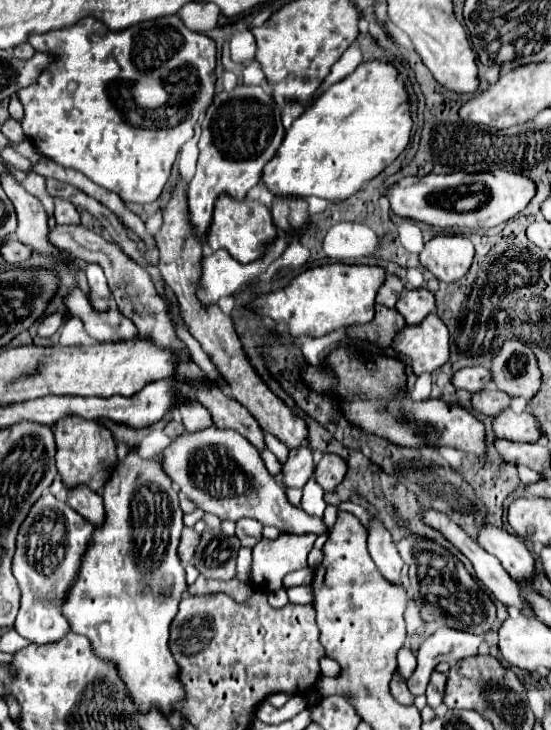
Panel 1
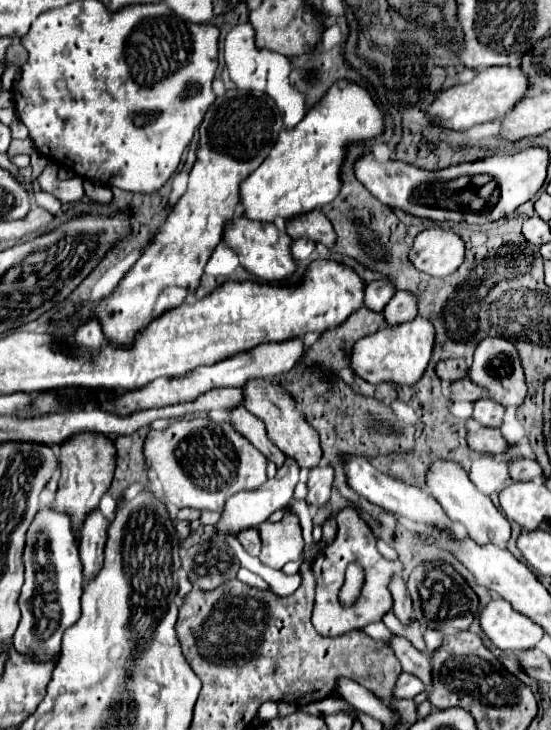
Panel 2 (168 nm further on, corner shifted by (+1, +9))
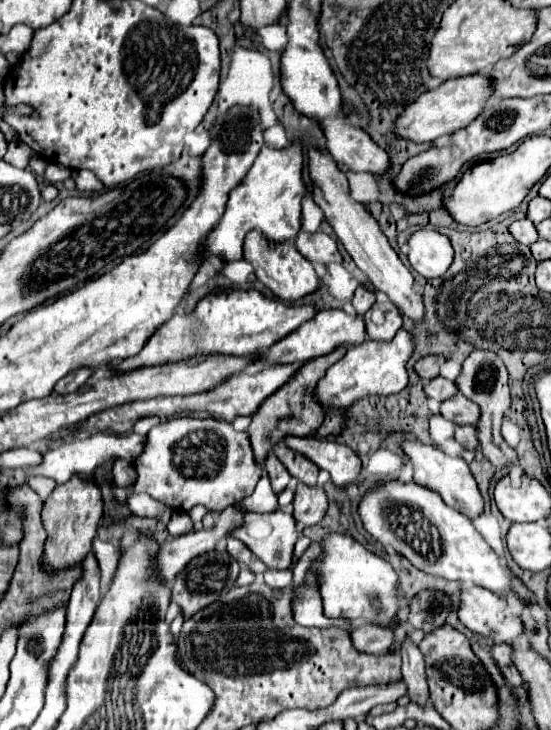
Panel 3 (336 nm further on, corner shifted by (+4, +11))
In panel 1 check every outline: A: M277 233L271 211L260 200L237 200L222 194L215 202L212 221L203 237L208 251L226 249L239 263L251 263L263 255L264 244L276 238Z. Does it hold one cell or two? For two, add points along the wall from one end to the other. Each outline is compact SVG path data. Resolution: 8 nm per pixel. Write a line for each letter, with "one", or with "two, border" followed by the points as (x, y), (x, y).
A: one

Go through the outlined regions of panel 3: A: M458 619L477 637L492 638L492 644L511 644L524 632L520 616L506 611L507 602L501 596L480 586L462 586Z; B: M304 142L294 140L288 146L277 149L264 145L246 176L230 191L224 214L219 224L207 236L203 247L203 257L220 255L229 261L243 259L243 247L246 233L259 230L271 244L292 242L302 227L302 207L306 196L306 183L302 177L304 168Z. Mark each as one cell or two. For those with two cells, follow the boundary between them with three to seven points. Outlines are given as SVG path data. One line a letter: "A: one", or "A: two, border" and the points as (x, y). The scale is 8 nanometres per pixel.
A: one
B: one

